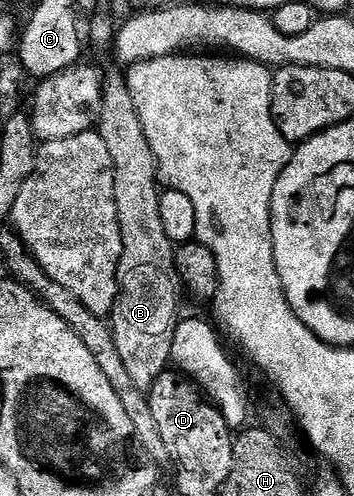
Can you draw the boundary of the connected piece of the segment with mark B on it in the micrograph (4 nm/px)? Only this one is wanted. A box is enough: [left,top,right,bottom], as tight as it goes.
[95,71,183,393]

